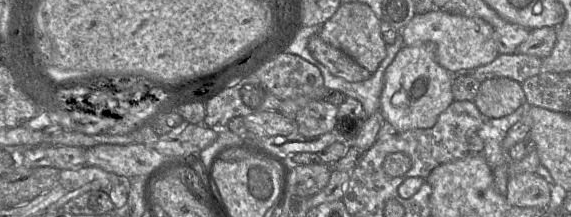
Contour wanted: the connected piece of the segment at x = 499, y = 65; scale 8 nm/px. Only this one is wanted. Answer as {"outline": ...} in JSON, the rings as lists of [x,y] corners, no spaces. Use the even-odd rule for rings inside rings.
{"outline":[[[526,54],[499,55],[488,65],[469,73],[479,82],[493,78],[509,78],[523,84],[527,79],[542,72],[543,59]]]}

